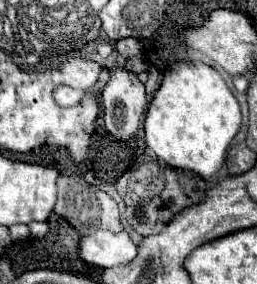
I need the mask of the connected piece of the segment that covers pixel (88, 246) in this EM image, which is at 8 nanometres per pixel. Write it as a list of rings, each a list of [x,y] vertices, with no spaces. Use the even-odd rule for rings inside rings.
[[[99,230],[79,240],[79,258],[87,264],[111,268],[119,264],[127,264],[135,258],[137,246],[129,238],[125,230],[107,232]]]

